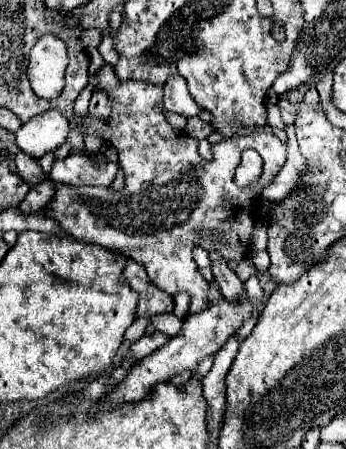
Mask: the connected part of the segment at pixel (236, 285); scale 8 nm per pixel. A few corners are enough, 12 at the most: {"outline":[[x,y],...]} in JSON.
{"outline":[[210,251],[212,273],[226,299],[242,297],[244,283],[220,253]]}

